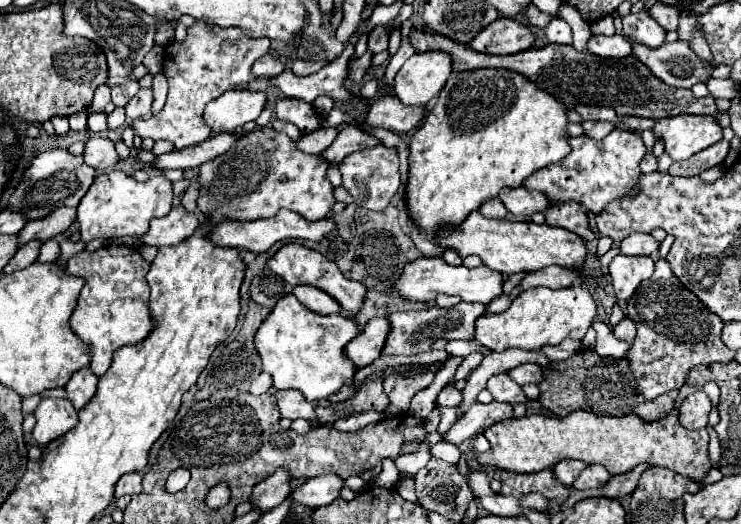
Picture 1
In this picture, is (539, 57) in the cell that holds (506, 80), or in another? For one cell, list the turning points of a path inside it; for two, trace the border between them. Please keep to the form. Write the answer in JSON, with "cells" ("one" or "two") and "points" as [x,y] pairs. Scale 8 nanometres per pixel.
{"cells":"two","points":[[468,70],[479,68],[512,70],[524,76],[527,80],[532,81],[533,84],[543,89],[547,94],[554,96]]}

